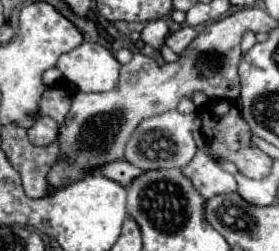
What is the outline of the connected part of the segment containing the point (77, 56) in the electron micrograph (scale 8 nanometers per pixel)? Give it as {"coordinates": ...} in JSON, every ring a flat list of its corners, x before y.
{"coordinates":[[87,41,63,53,57,61,57,69,77,91,89,93,113,89,119,79,121,63,107,47]]}

